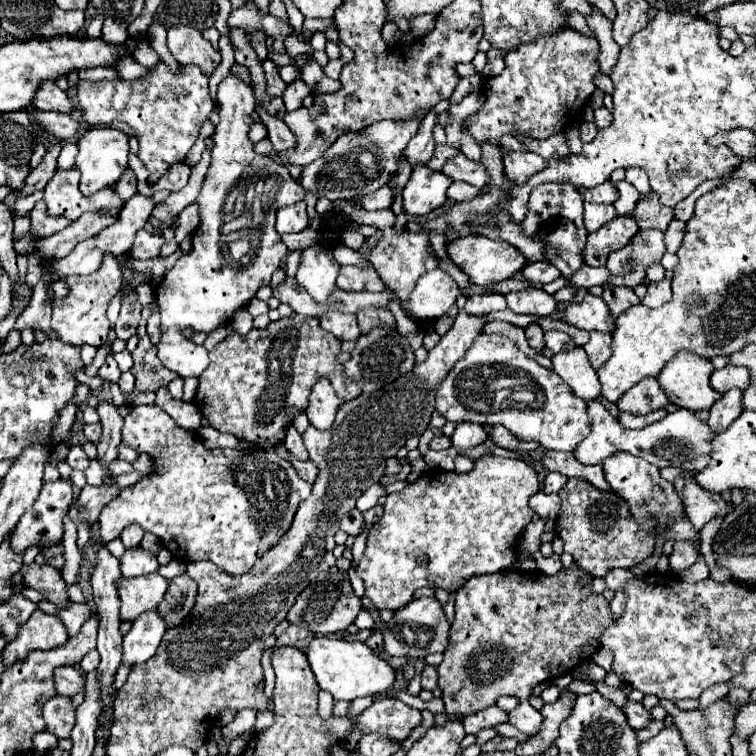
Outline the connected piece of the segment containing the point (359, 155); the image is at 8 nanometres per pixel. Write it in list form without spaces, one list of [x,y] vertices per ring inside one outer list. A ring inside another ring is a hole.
[[[421,117],[407,119],[407,121],[379,121],[357,133],[341,135],[327,149],[323,157],[315,159],[303,169],[303,177],[299,179],[299,185],[305,191],[323,195],[329,201],[351,199],[355,195],[381,189],[391,179],[391,175],[397,173],[399,169],[397,163],[403,155],[403,149],[407,147],[409,139],[415,135],[419,123]]]

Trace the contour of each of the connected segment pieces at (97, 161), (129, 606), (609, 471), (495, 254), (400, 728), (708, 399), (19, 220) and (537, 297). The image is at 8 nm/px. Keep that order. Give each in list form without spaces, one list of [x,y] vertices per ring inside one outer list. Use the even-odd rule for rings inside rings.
[[[93,127],[79,139],[77,167],[81,171],[81,191],[83,195],[93,195],[107,185],[115,185],[127,167],[129,157],[129,135],[115,127]]]
[[[159,573],[141,575],[141,577],[119,577],[117,593],[121,601],[121,619],[133,621],[143,611],[157,609],[159,601],[167,591],[169,581]]]
[[[615,453],[611,457],[607,457],[603,463],[603,473],[605,473],[605,479],[607,483],[611,485],[611,489],[623,497],[633,513],[635,519],[643,521],[651,515],[657,517],[657,525],[655,529],[659,527],[659,523],[665,523],[669,519],[675,519],[675,523],[667,529],[667,539],[675,539],[675,541],[693,541],[695,547],[699,547],[701,539],[699,539],[699,531],[693,529],[693,525],[689,521],[683,521],[681,517],[681,499],[679,495],[675,493],[673,489],[673,483],[665,481],[661,475],[659,475],[659,469],[651,467],[649,463],[643,463],[643,459],[635,459],[633,455],[627,455],[627,453]]]
[[[467,235],[467,237],[459,237],[455,241],[449,241],[445,245],[447,249],[447,257],[469,277],[471,283],[475,285],[491,285],[503,279],[513,277],[517,271],[521,271],[523,265],[523,257],[519,255],[519,251],[515,251],[515,247],[511,247],[509,243],[503,243],[499,239],[487,239],[487,237],[475,237],[475,235]]]
[[[385,697],[385,699],[377,699],[369,709],[365,709],[359,715],[357,725],[363,735],[381,733],[405,741],[409,733],[421,725],[421,721],[423,721],[421,711],[405,705],[399,699]]]
[[[679,351],[665,365],[657,381],[673,405],[689,411],[701,411],[709,409],[715,401],[721,399],[721,395],[709,385],[711,373],[713,365],[709,359],[689,351]]]
[[[17,217],[14,219],[13,239],[17,241],[30,230],[30,217]]]
[[[523,289],[517,293],[507,293],[507,305],[515,313],[533,313],[547,317],[555,311],[555,299],[543,289]]]

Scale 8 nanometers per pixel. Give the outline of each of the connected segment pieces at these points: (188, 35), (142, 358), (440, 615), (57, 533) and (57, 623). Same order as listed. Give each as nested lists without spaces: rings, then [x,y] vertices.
[[[169,27],[167,45],[181,65],[199,65],[205,75],[213,75],[221,63],[221,55],[193,27]]]
[[[147,335],[139,339],[139,345],[131,355],[133,355],[131,373],[135,375],[135,391],[127,396],[130,405],[135,395],[139,395],[141,391],[157,391],[159,387],[165,387],[169,385],[169,381],[177,379],[173,371],[167,371],[167,367],[163,367],[163,363],[157,357],[157,347],[151,345]]]
[[[419,597],[407,603],[403,609],[395,611],[393,619],[383,631],[383,649],[391,657],[413,657],[425,659],[431,653],[443,653],[447,647],[449,623],[445,619],[443,607],[435,597]]]
[[[57,479],[53,483],[45,483],[41,493],[39,493],[39,499],[33,503],[33,507],[29,511],[23,513],[15,531],[11,533],[11,543],[9,543],[11,549],[15,553],[23,553],[31,545],[47,547],[47,545],[53,545],[53,543],[61,541],[61,537],[63,537],[63,517],[67,515],[71,503],[73,503],[73,489],[71,489],[69,481]]]
[[[35,609],[31,617],[19,627],[15,639],[5,645],[3,663],[9,667],[11,663],[23,659],[31,649],[53,649],[57,645],[63,645],[67,637],[67,629],[57,615]]]

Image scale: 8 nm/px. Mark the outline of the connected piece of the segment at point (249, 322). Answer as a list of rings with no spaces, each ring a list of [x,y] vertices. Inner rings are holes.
[[[241,307],[241,309],[233,315],[231,327],[233,327],[233,331],[237,331],[237,333],[245,333],[245,335],[251,331],[251,327],[253,327],[253,317],[247,313],[245,307]]]

